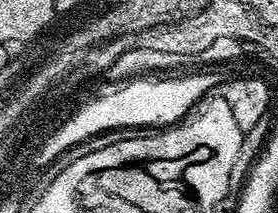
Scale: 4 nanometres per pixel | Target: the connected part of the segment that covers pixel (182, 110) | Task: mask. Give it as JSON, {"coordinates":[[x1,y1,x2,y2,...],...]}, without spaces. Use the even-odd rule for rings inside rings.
{"coordinates":[[195,72,192,76,167,76,164,80,131,80,88,104,83,104,63,125,56,127,40,145,43,156,60,149,70,153,74,144,99,136,110,128,131,128,127,130,155,130,160,126,178,124,195,107,198,100,221,81,215,72]]}

